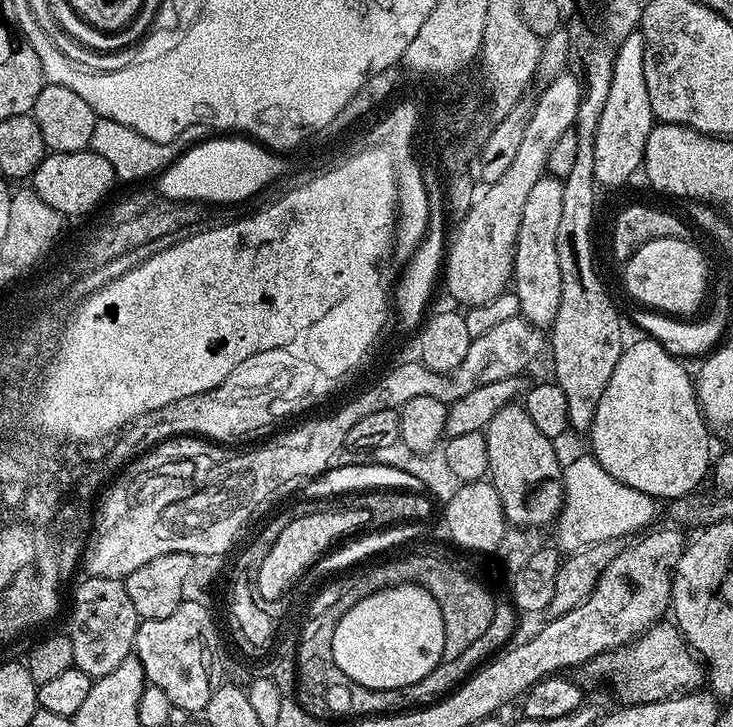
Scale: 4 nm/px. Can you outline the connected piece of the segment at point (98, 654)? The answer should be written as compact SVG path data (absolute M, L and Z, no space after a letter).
M88 576L72 596L72 645L75 667L93 678L110 674L118 662L133 655L138 617L123 580Z

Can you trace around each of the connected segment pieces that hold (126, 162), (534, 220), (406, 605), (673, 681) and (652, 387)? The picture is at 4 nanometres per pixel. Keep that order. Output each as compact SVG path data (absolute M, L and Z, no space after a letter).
M97 119L94 133L91 134L89 149L110 163L119 181L132 182L150 176L155 177L169 167L182 153L196 144L209 139L210 130L204 124L186 126L182 133L170 143L154 142L145 135L138 134L132 127L114 122L112 119Z
M545 174L538 182L534 182L530 195L526 197L526 206L522 210L522 226L518 226L516 253L512 259L511 283L520 303L520 315L541 330L551 325L558 314L558 302L562 298L562 270L558 270L558 225L562 218L563 190L564 181L559 176Z
M417 584L395 585L363 598L340 622L333 638L334 662L354 682L367 688L410 686L444 656L442 610Z
M657 622L631 643L612 652L604 652L588 661L586 668L596 676L601 676L612 687L621 705L649 704L669 699L685 690L701 687L706 672L701 661L689 648L680 629L675 623Z
M642 336L642 339L634 343L631 341L625 347L623 354L619 356L614 373L611 374L610 380L606 384L606 390L602 392L601 401L598 402L598 409L595 410L594 414L594 422L588 431L591 455L595 457L602 468L611 477L617 478L618 481L625 483L626 486L633 486L636 490L640 490L655 500L662 500L662 498L673 500L688 493L693 493L698 488L697 485L702 478L704 477L705 479L707 477L712 462L712 453L710 454L710 429L696 400L695 383L691 378L690 372L688 376L687 370L681 364L683 363L677 357L667 352L657 340L653 340L649 336Z

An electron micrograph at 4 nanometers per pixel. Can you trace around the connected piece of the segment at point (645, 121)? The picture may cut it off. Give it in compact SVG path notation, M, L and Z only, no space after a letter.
M638 30L632 31L616 47L614 78L610 78L610 94L606 94L606 106L602 106L602 118L598 118L598 130L594 138L594 174L601 189L622 187L644 163L646 138L654 127L654 117L650 94L646 94L643 53L644 39Z

